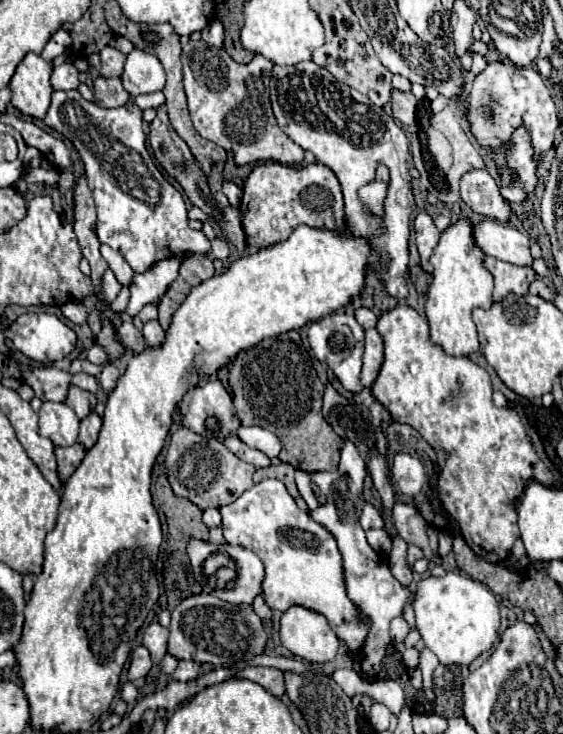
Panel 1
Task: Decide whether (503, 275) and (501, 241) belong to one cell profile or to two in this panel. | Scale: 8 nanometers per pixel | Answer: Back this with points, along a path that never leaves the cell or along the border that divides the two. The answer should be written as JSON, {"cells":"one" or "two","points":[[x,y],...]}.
{"cells":"two","points":[[484,255],[495,257],[500,261],[513,263],[514,265],[532,266]]}

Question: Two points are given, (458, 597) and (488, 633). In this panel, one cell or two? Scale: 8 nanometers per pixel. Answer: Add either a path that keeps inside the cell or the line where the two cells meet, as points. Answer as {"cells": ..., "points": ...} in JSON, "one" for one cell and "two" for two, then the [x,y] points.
{"cells":"one","points":[[473,615]]}

